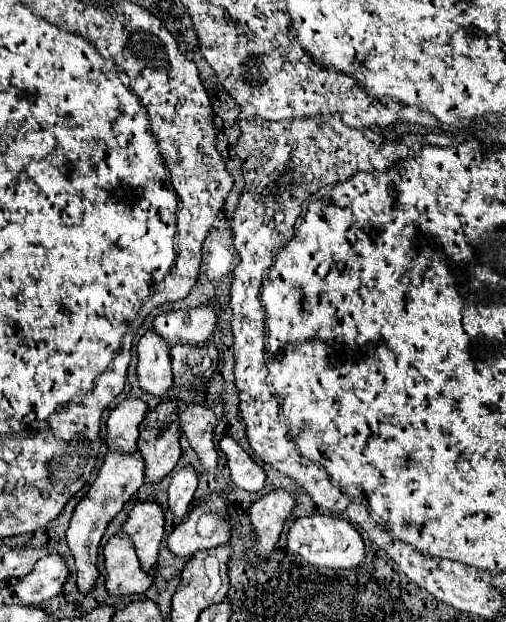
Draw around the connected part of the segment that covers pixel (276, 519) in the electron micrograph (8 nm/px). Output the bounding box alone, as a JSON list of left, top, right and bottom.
[247,489,297,561]

